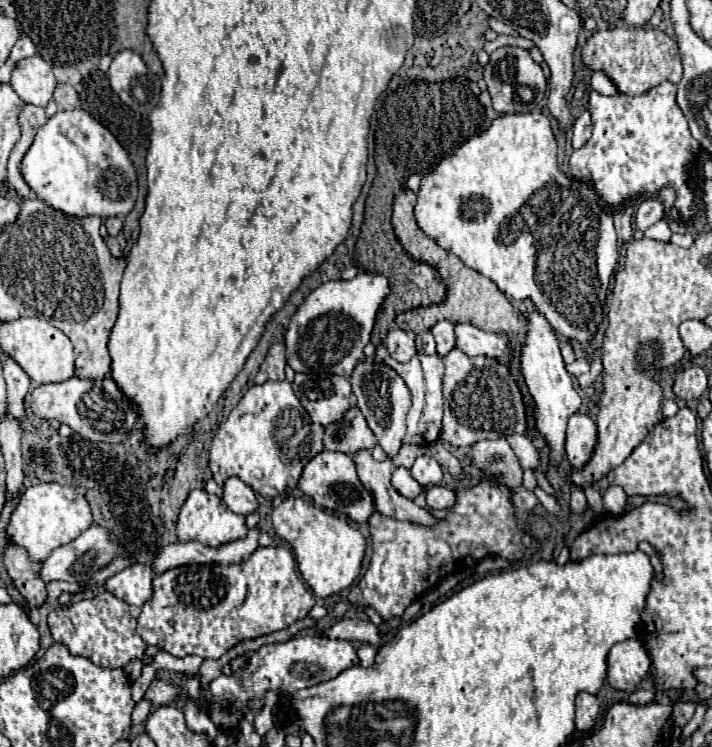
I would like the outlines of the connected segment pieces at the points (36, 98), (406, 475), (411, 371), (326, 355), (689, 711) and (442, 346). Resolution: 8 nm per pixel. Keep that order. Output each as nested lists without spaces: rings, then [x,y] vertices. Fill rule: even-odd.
[[[32,56],[16,64],[10,84],[24,102],[44,108],[52,100],[58,82],[48,62],[42,56]]]
[[[396,468],[394,474],[392,474],[392,486],[406,498],[414,500],[420,492],[422,492],[422,486],[412,478],[410,470],[408,468]]]
[[[382,344],[376,350],[376,362],[386,362],[390,368],[394,368],[402,376],[402,380],[406,382],[406,386],[410,388],[410,392],[414,396],[414,404],[408,412],[408,430],[406,430],[404,442],[406,444],[418,444],[418,446],[426,446],[426,444],[436,442],[440,436],[442,410],[444,410],[444,400],[442,400],[444,364],[442,364],[442,358],[438,354],[432,354],[432,356],[416,354],[410,362],[402,364],[402,362],[396,362],[394,358],[390,358],[390,354],[386,354],[386,348]]]
[[[360,272],[354,280],[326,282],[310,292],[286,330],[286,360],[294,372],[328,372],[348,378],[354,366],[364,358],[364,346],[370,342],[370,332],[376,312],[390,292],[388,280],[382,274]]]
[[[683,701],[676,703],[672,714],[674,725],[683,728],[691,720],[694,713],[694,703]]]
[[[436,322],[432,328],[430,328],[434,340],[436,340],[436,352],[440,356],[448,354],[452,348],[454,348],[454,324],[452,322]]]

